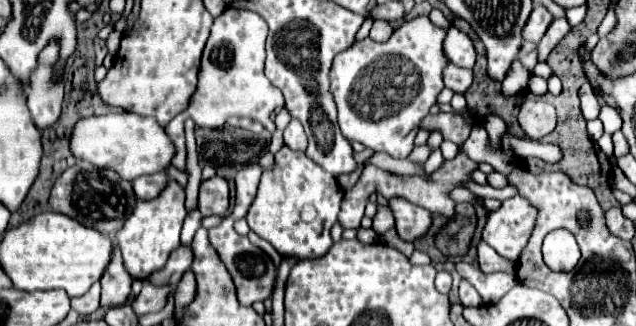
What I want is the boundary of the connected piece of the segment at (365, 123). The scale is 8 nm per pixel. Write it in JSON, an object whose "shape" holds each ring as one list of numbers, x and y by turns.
{"shape":[[417,17,397,27,385,43,367,37,337,55,331,73,331,91,345,139,359,141,375,151,385,151,395,159,405,159,411,153,419,123,443,89,441,71,447,57,441,43,445,33,431,19]]}

